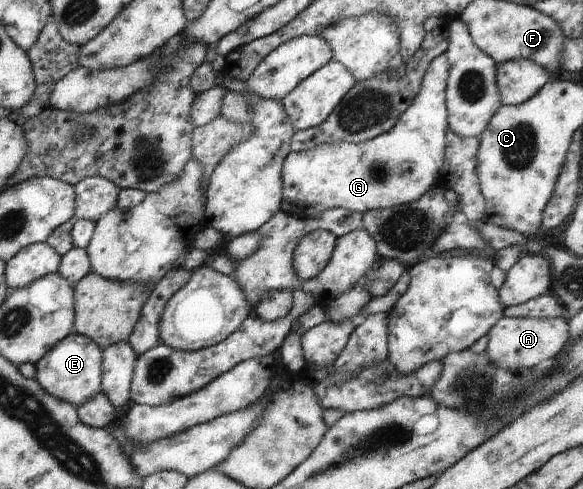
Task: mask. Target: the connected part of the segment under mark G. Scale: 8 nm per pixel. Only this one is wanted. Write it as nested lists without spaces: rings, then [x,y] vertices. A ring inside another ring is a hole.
[[[445,54],[434,58],[425,72],[421,90],[413,104],[401,114],[397,124],[388,133],[380,134],[360,143],[321,144],[306,151],[291,151],[284,160],[282,170],[283,200],[280,210],[297,218],[315,217],[331,208],[344,208],[364,214],[370,210],[383,210],[419,200],[438,181],[447,152],[448,114],[446,86],[449,78],[449,60]]]

